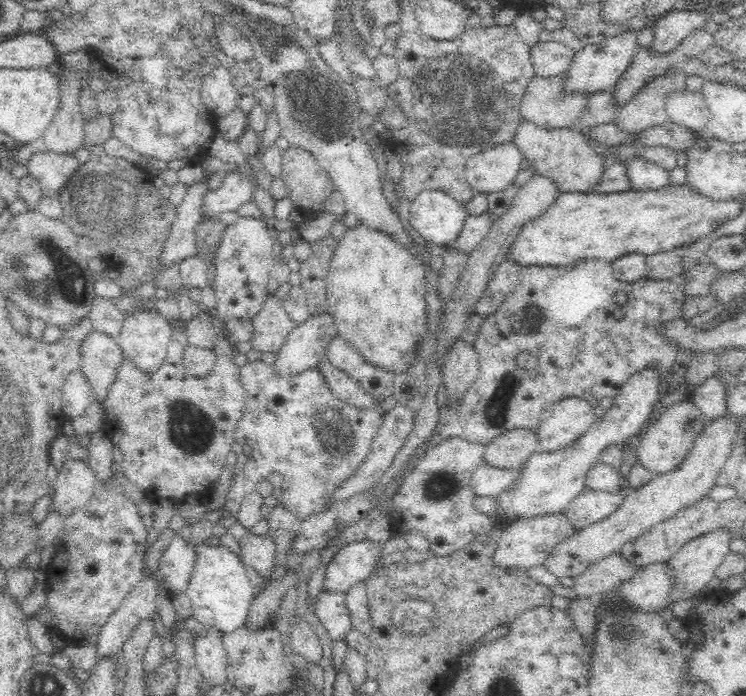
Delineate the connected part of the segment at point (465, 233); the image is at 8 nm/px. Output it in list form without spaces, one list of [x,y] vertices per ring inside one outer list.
[[[490,211],[483,212],[478,216],[469,215],[466,218],[464,227],[458,239],[450,246],[460,250],[461,252],[470,253],[476,249],[476,246],[486,239],[486,236],[492,229],[492,224],[495,223],[494,215]]]

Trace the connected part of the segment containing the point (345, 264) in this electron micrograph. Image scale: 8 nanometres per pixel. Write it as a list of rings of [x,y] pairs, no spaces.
[[[358,222],[338,239],[338,246],[329,264],[326,278],[327,305],[338,336],[356,347],[366,361],[398,374],[417,359],[417,348],[426,332],[426,279],[422,261],[411,250],[401,246],[396,238],[382,230],[372,230]]]

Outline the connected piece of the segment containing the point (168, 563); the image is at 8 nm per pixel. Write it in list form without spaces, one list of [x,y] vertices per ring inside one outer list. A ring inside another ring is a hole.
[[[176,533],[159,563],[158,574],[170,595],[185,592],[196,560],[195,546],[186,544]]]

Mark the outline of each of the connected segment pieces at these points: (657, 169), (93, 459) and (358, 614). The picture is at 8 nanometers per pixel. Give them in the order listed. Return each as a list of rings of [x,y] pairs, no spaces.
[[[641,156],[627,163],[627,176],[632,189],[638,191],[651,191],[672,185],[668,170]]]
[[[94,431],[89,434],[90,443],[86,446],[88,451],[88,463],[98,482],[114,481],[111,471],[112,448],[114,446],[110,437],[104,431]]]
[[[362,581],[350,588],[345,594],[345,606],[349,611],[353,628],[362,636],[372,635],[374,626],[370,613],[370,602],[366,581]]]

